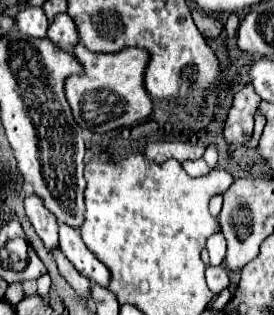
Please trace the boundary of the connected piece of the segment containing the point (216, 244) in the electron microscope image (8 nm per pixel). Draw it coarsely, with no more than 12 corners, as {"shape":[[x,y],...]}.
{"shape":[[220,231],[208,239],[210,265],[224,263],[226,239]]}

